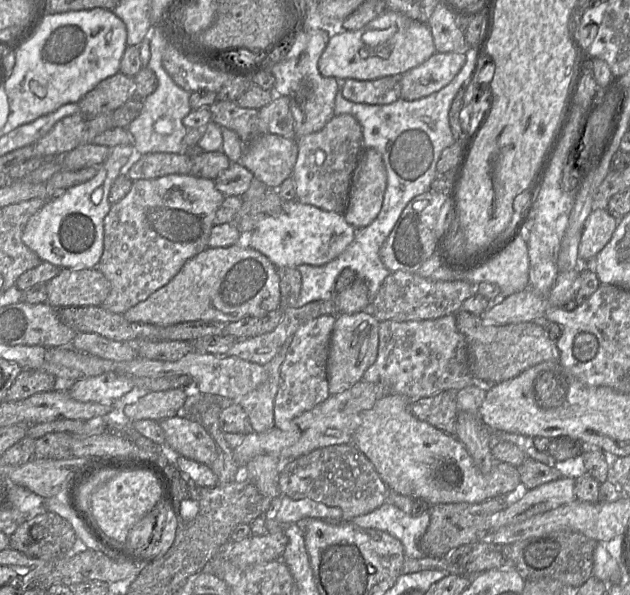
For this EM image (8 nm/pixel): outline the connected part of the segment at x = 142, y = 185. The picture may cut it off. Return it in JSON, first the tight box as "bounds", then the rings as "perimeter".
{"bounds":[97,174,225,314],"perimeter":[[[169,174],[154,179],[133,181],[130,191],[110,206],[103,221],[103,252],[97,268],[109,281],[110,292],[101,306],[113,313],[123,314],[166,285],[188,259],[208,247],[215,214],[224,198],[225,196],[215,187],[214,180],[190,174]]]}

